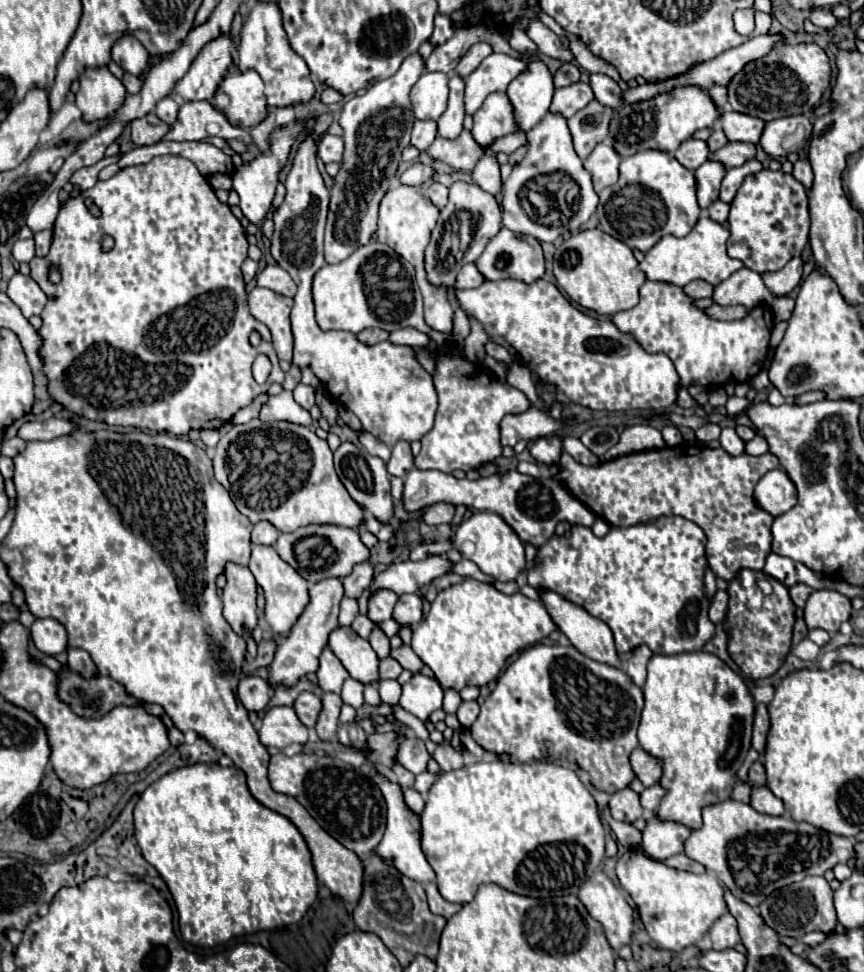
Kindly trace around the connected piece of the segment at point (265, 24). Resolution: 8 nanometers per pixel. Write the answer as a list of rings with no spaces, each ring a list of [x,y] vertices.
[[[257,2],[243,24],[241,30],[241,46],[239,46],[239,62],[237,68],[241,72],[255,70],[263,84],[267,96],[267,108],[289,108],[309,104],[315,96],[315,86],[309,78],[309,68],[301,56],[297,56],[287,40],[287,34],[281,24],[281,12],[277,4]]]

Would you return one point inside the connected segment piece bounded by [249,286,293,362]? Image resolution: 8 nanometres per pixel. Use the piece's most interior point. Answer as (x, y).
(272, 309)

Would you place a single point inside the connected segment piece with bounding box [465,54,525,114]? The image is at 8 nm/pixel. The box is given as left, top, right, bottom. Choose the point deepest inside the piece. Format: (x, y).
(497, 70)

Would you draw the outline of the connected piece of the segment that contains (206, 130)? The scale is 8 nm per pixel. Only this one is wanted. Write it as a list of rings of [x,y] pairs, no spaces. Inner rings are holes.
[[[185,102],[179,108],[177,122],[165,140],[201,140],[207,136],[219,138],[241,138],[249,144],[249,134],[245,128],[235,128],[219,110],[209,102]]]

